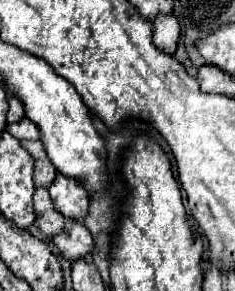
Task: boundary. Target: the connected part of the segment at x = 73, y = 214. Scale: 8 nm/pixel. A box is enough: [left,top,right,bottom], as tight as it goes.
[49,176,89,222]

